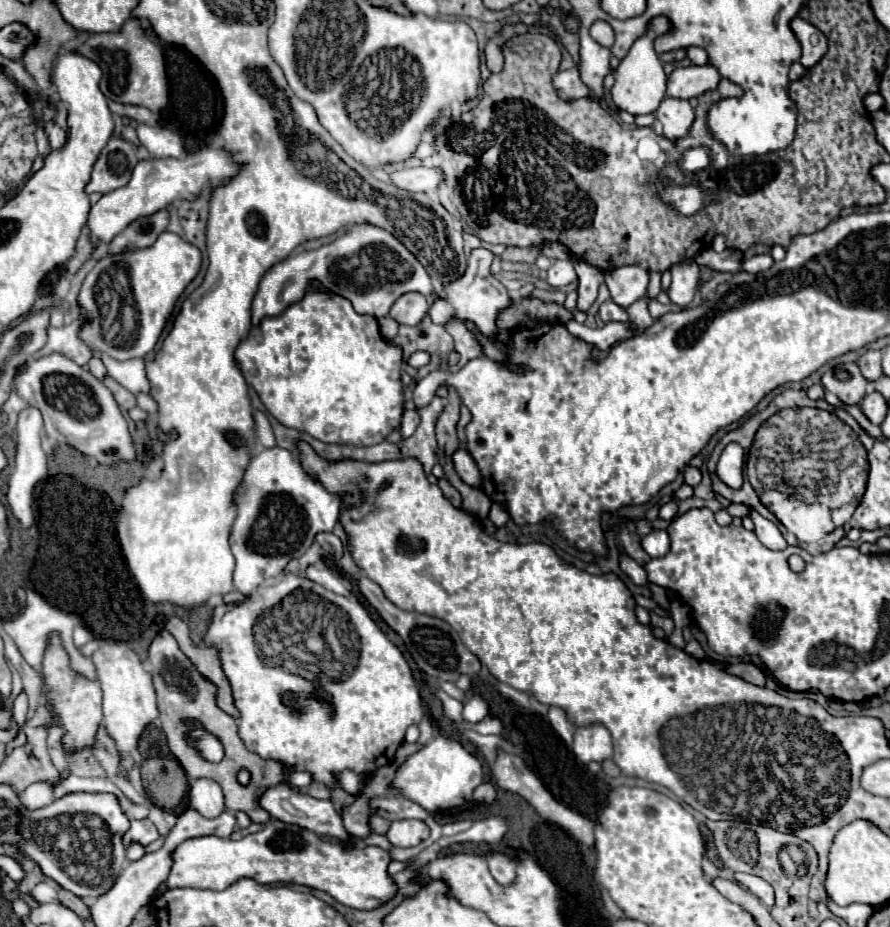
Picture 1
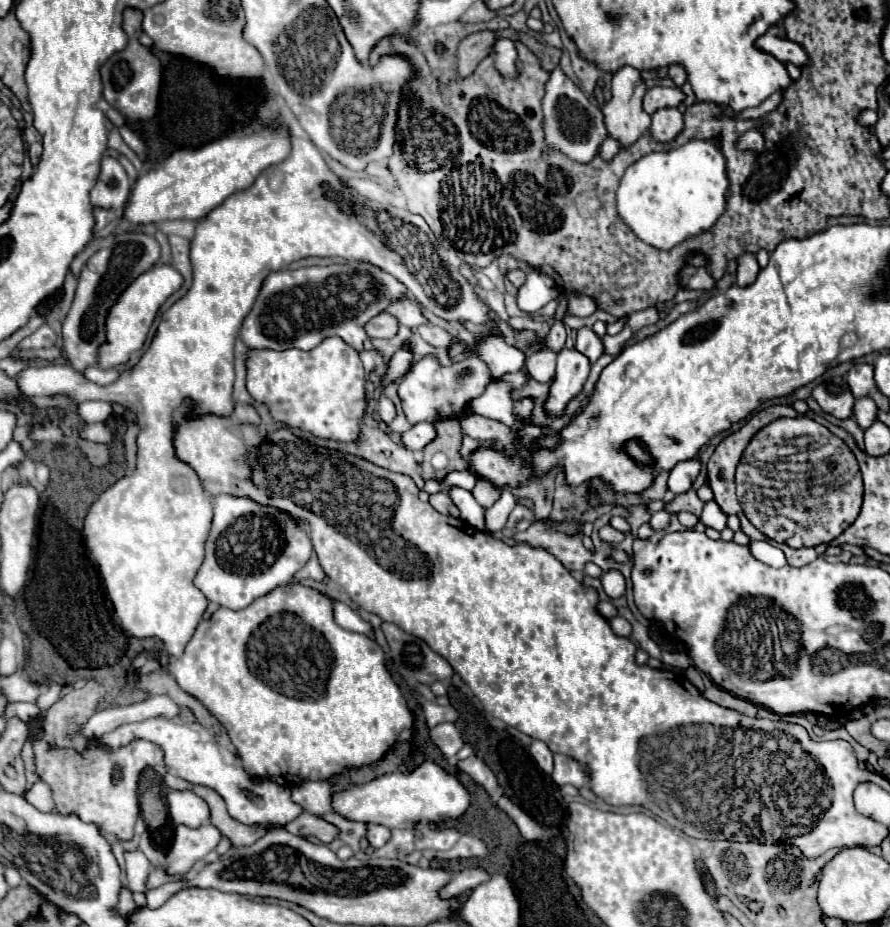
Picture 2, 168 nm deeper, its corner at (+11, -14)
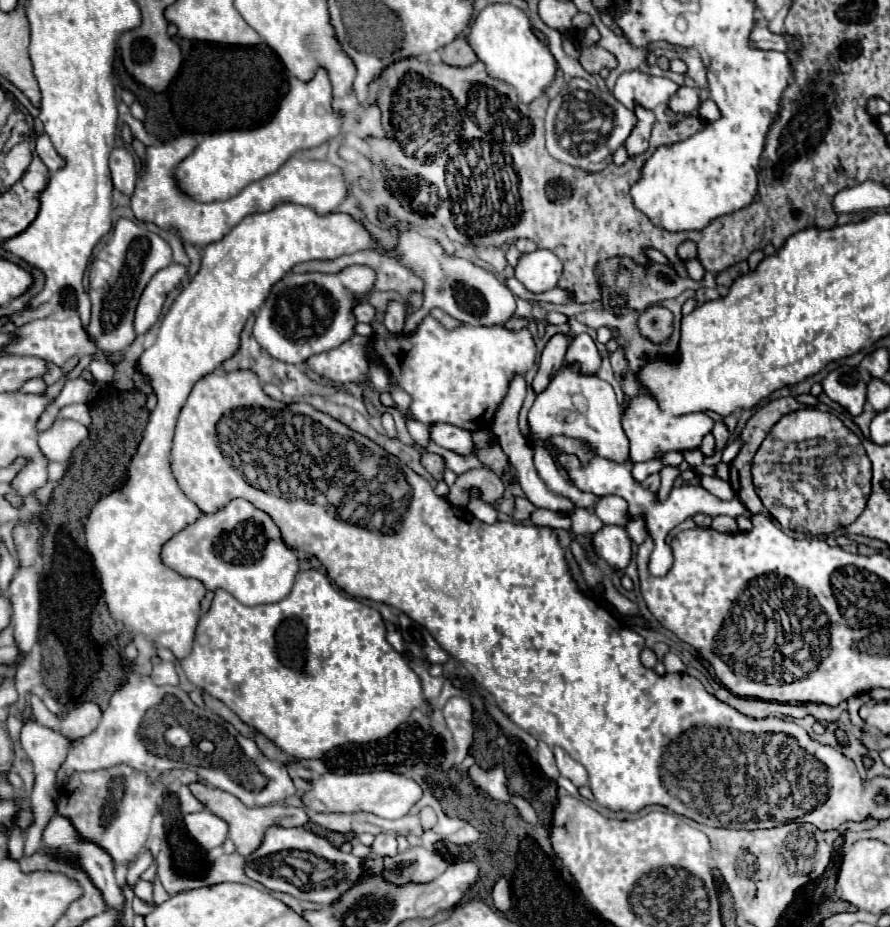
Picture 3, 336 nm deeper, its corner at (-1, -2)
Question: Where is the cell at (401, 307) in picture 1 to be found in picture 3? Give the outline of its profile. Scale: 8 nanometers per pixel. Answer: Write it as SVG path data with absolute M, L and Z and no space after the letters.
M357 304L353 314L359 322L373 322L375 320L375 308L371 304Z

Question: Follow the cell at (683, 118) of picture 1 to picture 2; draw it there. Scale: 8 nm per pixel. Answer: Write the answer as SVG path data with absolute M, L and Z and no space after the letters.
M661 108L651 120L651 134L657 142L671 142L683 130L683 114L677 108Z

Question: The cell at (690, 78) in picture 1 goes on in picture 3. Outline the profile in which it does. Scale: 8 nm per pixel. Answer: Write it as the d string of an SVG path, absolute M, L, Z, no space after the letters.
M633 70L617 78L613 96L629 110L633 108L633 100L639 102L643 108L651 110L657 106L665 106L677 90L679 90L679 84L675 84L669 78L655 78L655 76L643 74L641 70Z

